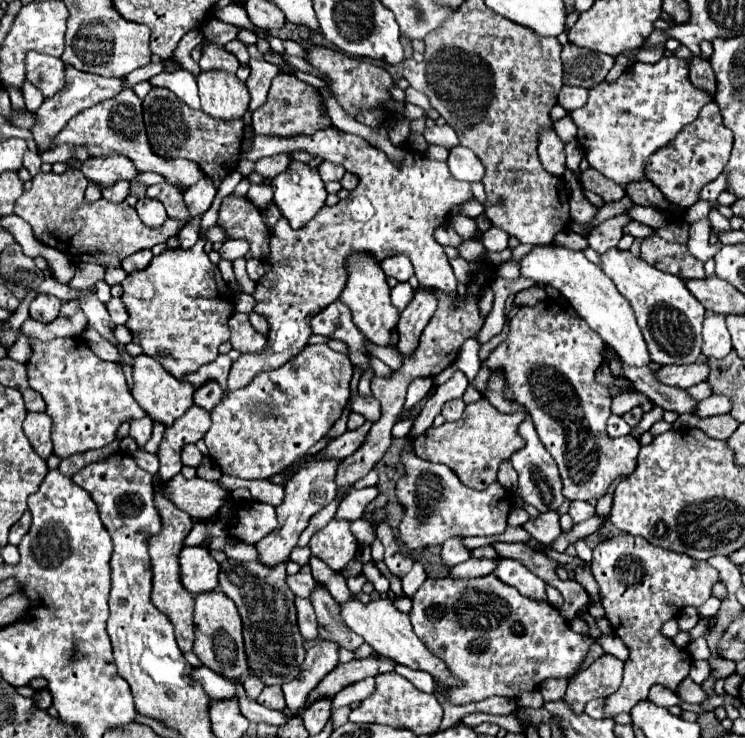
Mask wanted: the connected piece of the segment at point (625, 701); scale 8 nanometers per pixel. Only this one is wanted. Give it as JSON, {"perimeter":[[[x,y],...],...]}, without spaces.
{"perimeter":[[[632,534],[602,540],[594,548],[592,574],[600,586],[600,602],[606,618],[610,620],[614,634],[620,636],[630,650],[630,656],[624,662],[622,684],[604,702],[604,714],[616,718],[644,700],[652,684],[676,690],[688,676],[692,664],[688,652],[678,648],[672,638],[666,638],[662,626],[670,618],[676,618],[686,606],[702,606],[710,598],[712,586],[720,580],[720,574],[706,560],[694,560],[688,554],[652,546],[644,538]]]}

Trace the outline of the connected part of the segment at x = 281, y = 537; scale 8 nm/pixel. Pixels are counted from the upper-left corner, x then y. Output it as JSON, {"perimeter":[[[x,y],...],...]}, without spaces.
{"perimeter":[[[322,460],[322,462],[312,462],[306,468],[302,468],[300,472],[296,472],[284,486],[286,486],[286,498],[280,506],[276,506],[276,514],[278,514],[278,528],[276,532],[268,534],[264,540],[260,540],[256,544],[258,552],[260,552],[260,562],[264,562],[264,566],[276,566],[278,562],[286,560],[290,556],[290,550],[296,546],[298,536],[302,534],[302,530],[308,526],[308,520],[322,510],[326,504],[330,504],[336,496],[336,484],[334,484],[334,474],[336,474],[336,460]]]}

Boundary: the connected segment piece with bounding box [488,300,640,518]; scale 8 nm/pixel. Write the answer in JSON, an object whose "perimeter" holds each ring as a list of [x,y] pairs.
{"perimeter":[[[544,300],[518,310],[510,320],[504,344],[506,348],[490,352],[488,364],[492,364],[492,368],[502,364],[504,372],[508,372],[512,396],[528,408],[542,444],[560,468],[564,496],[584,502],[600,498],[596,514],[608,518],[612,506],[612,492],[608,492],[608,488],[614,480],[618,484],[618,478],[636,470],[640,442],[634,438],[634,432],[622,438],[610,438],[606,434],[612,396],[594,380],[594,372],[604,362],[604,342],[584,320],[570,316],[560,304]]]}

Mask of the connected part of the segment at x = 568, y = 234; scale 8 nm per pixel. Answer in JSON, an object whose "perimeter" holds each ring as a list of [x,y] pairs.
{"perimeter":[[[562,230],[554,236],[554,244],[564,246],[564,248],[572,248],[572,250],[584,250],[588,246],[588,240],[572,230]]]}

